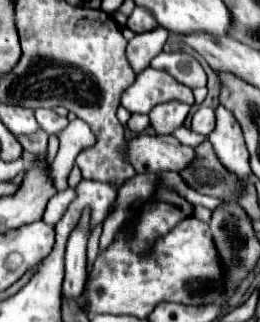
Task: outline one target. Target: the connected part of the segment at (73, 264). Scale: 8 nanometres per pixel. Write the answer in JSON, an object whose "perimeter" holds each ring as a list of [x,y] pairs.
{"perimeter":[[[84,209],[66,245],[66,275],[64,275],[62,293],[72,299],[76,299],[84,289],[88,237],[90,237],[90,209]]]}

